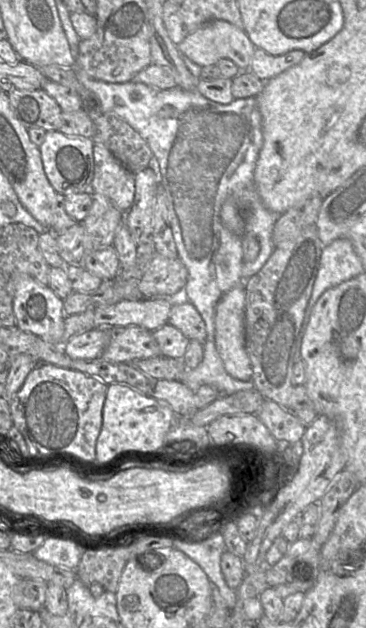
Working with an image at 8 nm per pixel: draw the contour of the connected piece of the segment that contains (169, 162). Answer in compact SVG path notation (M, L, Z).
M77 64L74 66L75 69L75 76L77 80L88 90L92 91L98 97L101 109L103 114L107 115L115 115L124 121L126 121L134 130L136 130L142 138L147 142L148 146L150 147L153 157L158 166L158 193L162 193L164 196L164 201L167 207L167 216L168 216L168 223L172 230L175 246L178 253L178 258L182 261L185 265L187 272L188 272L188 279L187 283L183 290L179 292L177 297L172 297L173 303L177 302L191 302L200 315L202 316L205 326L206 326L206 339L204 342L204 355L201 363L192 370L186 370L184 376L182 377L181 382L187 385L192 391L195 391L201 385L212 385L218 391L223 392L224 394L232 394L241 390L253 389L254 385L251 381L241 381L231 377L225 370L220 356L216 350L215 345L215 335L214 335L214 311L215 307L222 298L222 296L233 289L238 285L242 285L243 282L243 236L239 236L231 232L224 222L221 219L221 210L223 205L227 201L234 202L237 207L242 212L245 218L246 224L246 231L244 235L255 236L256 239L259 241L259 254L254 259L254 261L249 262L260 262L260 264L265 264L267 260L270 258L273 250L274 250L274 243L273 243L273 228L274 224L278 219L277 214L268 210L262 203L260 197L255 191L254 187L254 170L256 166L256 162L259 156L260 149L263 144L263 133L262 133L262 117L259 111L256 97L247 97L242 99L234 99L232 102L228 104L221 104L214 101L211 101L196 91L187 91L179 87L171 88L171 89L156 89L149 85L140 83L140 82L133 82L129 81L126 83L107 83L104 81L92 79L88 76Z

